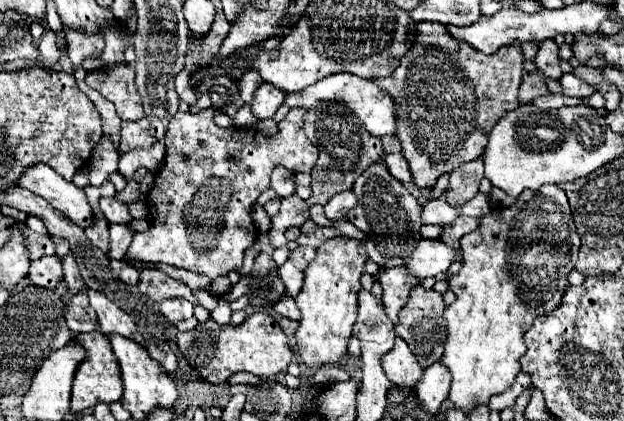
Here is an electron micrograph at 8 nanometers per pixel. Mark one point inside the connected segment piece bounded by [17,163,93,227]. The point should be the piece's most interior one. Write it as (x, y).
(42, 180)

